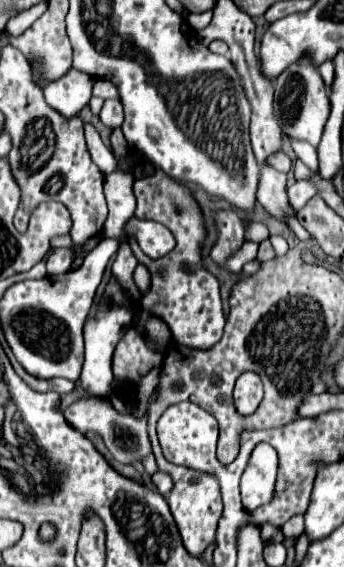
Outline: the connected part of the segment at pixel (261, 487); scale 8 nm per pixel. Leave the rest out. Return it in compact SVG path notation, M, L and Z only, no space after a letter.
M259 444L241 476L241 498L245 508L255 510L273 498L277 476L277 452L269 444Z

